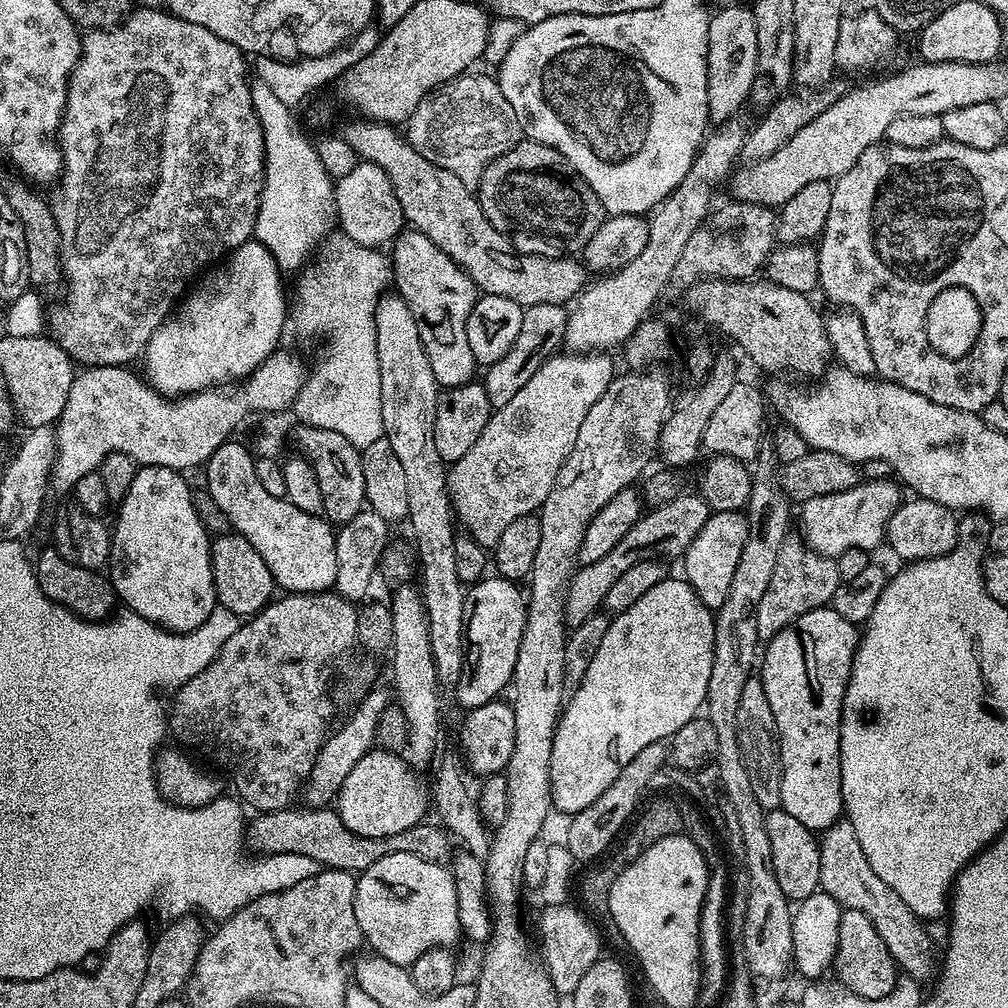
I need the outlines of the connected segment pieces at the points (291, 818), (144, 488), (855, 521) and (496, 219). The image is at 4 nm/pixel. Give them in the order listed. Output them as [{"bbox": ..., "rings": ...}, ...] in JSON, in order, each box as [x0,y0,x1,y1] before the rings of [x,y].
[{"bbox":[246,807,454,874],"rings":[[[296,807],[257,815],[257,820],[253,824],[251,821],[246,828],[247,847],[253,853],[266,856],[302,854],[306,858],[314,858],[317,866],[353,874],[365,872],[378,862],[378,858],[386,858],[386,854],[414,854],[435,864],[444,864],[454,852],[453,837],[436,822],[421,822],[410,826],[410,830],[402,830],[402,834],[390,834],[386,838],[366,838],[362,834],[354,834],[354,830],[350,830],[331,807]]]},{"bbox":[110,467,218,634],"rings":[[[137,467],[130,490],[126,490],[124,499],[118,504],[120,513],[116,516],[116,528],[114,524],[111,529],[110,557],[112,588],[123,607],[177,634],[193,632],[218,607],[210,537],[202,522],[198,522],[198,514],[194,514],[193,489],[188,488],[187,482],[180,476],[183,475],[174,468]]]},{"bbox":[799,479,902,558],"rings":[[[895,479],[867,480],[854,485],[850,490],[810,498],[802,504],[799,509],[800,524],[804,527],[804,536],[808,539],[807,547],[811,551],[820,556],[835,558],[851,548],[860,548],[863,552],[871,553],[872,548],[885,543],[890,518],[902,503],[901,485]]]},{"bbox":[478,138,606,246],"rings":[[[528,138],[516,144],[506,154],[502,154],[482,174],[478,185],[478,199],[486,218],[495,228],[507,229],[507,224],[517,224],[520,228],[533,228],[536,232],[545,232],[548,236],[557,236],[560,240],[569,240],[576,246],[582,246],[602,226],[606,213],[598,194],[568,165],[558,150],[545,144],[538,144]]]}]

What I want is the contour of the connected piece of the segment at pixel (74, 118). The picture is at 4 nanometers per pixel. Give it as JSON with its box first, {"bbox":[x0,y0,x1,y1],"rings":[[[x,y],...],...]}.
{"bbox":[46,7,264,368],"rings":[[[137,7],[129,11],[128,15],[116,25],[115,28],[101,28],[99,30],[88,30],[83,33],[80,42],[80,61],[72,68],[68,75],[68,91],[65,94],[64,112],[60,119],[58,129],[58,145],[60,150],[60,159],[62,161],[62,171],[58,179],[60,193],[56,196],[56,201],[51,201],[52,217],[56,220],[57,238],[59,240],[59,261],[62,273],[63,283],[68,283],[68,289],[64,292],[64,301],[56,304],[52,309],[50,307],[46,312],[46,328],[53,340],[66,350],[66,354],[77,365],[87,366],[89,368],[101,368],[102,366],[121,366],[131,365],[131,360],[141,355],[148,340],[158,330],[158,326],[164,320],[167,320],[173,311],[174,305],[185,295],[186,288],[183,284],[191,278],[192,275],[203,273],[209,266],[215,265],[221,258],[227,257],[238,246],[242,246],[247,240],[253,239],[256,231],[256,215],[260,209],[260,191],[264,188],[264,131],[260,125],[259,118],[256,117],[256,111],[252,105],[252,90],[250,84],[250,68],[244,65],[246,60],[245,53],[240,51],[238,46],[218,38],[216,34],[210,34],[206,26],[198,26],[194,22],[186,22],[182,18],[172,15],[166,10],[156,8]]]}

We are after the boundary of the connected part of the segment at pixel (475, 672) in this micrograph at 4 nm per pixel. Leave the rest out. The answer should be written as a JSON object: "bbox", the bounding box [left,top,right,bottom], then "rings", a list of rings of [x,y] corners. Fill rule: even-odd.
{"bbox":[454,574,527,710],"rings":[[[492,574],[467,589],[464,598],[464,639],[468,643],[466,663],[454,689],[464,710],[497,699],[500,691],[513,683],[527,617],[526,596],[519,583]]]}

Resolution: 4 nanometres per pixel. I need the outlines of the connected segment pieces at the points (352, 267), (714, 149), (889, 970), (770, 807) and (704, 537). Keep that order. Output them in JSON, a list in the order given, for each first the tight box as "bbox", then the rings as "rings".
[{"bbox":[290,235,393,450],"rings":[[[329,235],[315,249],[311,263],[295,277],[296,304],[294,300],[290,308],[291,319],[300,323],[300,328],[306,335],[325,336],[328,339],[328,353],[313,368],[311,365],[310,371],[304,377],[302,390],[296,395],[294,413],[296,412],[297,421],[322,430],[334,430],[334,434],[342,434],[346,442],[361,450],[370,446],[370,442],[378,442],[384,435],[382,374],[378,374],[376,345],[376,310],[385,295],[384,287],[387,284],[389,287],[393,278],[392,261],[382,253],[383,251],[362,246],[346,235]]]},{"bbox":[563,118,750,354],"rings":[[[733,118],[712,131],[707,133],[696,153],[696,161],[680,185],[651,213],[646,250],[619,272],[605,275],[597,284],[589,283],[580,293],[577,308],[573,307],[568,313],[563,345],[569,353],[596,354],[608,350],[611,344],[623,345],[644,323],[656,299],[661,299],[670,274],[674,274],[674,266],[678,266],[678,258],[682,258],[682,250],[686,250],[686,242],[690,242],[690,234],[694,234],[694,230],[698,230],[701,222],[710,215],[708,207],[712,204],[712,187],[716,180],[724,175],[725,179],[733,171],[750,128],[740,118]]]},{"bbox":[834,909,898,1000],"rings":[[[843,909],[834,961],[835,970],[840,983],[845,985],[853,997],[861,1000],[877,1000],[894,990],[898,979],[897,962],[890,950],[886,950],[886,942],[882,942],[878,930],[874,930],[874,922],[870,922],[870,918],[862,914],[862,910]]]},{"bbox":[736,678,782,813],"rings":[[[753,678],[742,686],[742,699],[738,702],[736,719],[736,737],[742,762],[746,766],[746,775],[750,778],[758,806],[770,813],[780,807],[782,798],[782,762],[780,761],[780,735],[774,722],[774,710],[770,710],[770,698],[758,678]]]},{"bbox":[683,511,748,609],"rings":[[[743,511],[738,512],[712,512],[708,517],[706,526],[698,530],[694,542],[684,551],[683,579],[702,598],[702,602],[710,609],[717,609],[726,602],[730,594],[730,582],[734,578],[734,570],[738,567],[738,558],[742,558],[742,546],[746,546],[748,537],[748,518]]]}]

